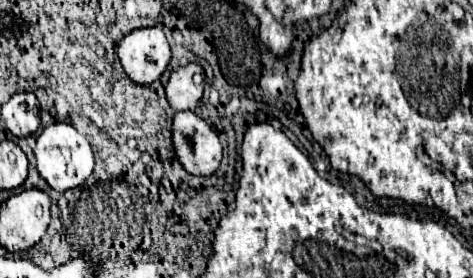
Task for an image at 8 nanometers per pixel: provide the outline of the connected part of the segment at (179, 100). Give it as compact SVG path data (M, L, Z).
M198 63L178 67L166 83L166 99L174 111L194 109L204 91L204 69Z

